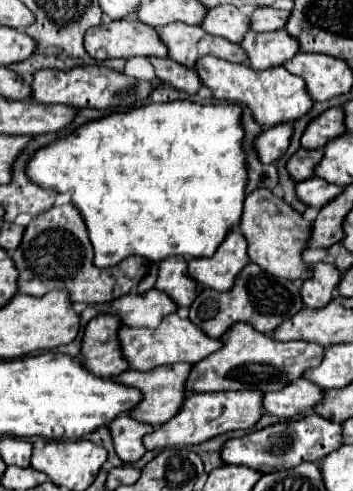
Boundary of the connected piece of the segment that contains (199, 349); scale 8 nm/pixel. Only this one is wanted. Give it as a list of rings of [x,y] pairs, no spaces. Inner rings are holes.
[[[178,313],[166,315],[158,327],[122,327],[118,329],[118,339],[122,347],[122,357],[130,363],[130,369],[150,371],[158,365],[172,365],[172,363],[198,363],[200,359],[208,357],[216,349],[220,349],[222,341],[204,335],[190,319],[182,319]]]

